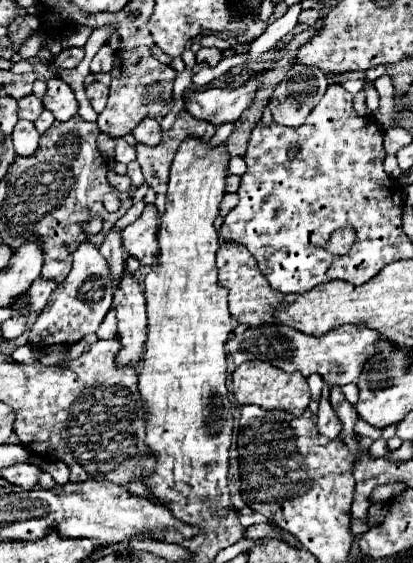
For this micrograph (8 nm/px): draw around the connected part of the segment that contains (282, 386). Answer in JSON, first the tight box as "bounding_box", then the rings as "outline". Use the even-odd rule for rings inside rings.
{"bounding_box":[232,360,310,416],"outline":[[[254,360],[254,362],[244,362],[232,372],[232,392],[240,404],[258,404],[266,410],[274,408],[284,408],[292,412],[294,416],[302,414],[310,402],[310,390],[306,384],[306,378],[300,372],[288,374],[278,370],[274,364],[264,362],[264,360]]]}

